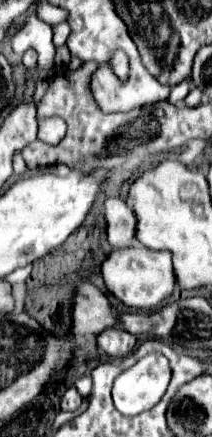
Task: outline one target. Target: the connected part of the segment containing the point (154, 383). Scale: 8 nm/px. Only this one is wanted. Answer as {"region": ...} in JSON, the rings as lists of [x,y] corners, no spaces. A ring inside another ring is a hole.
{"region":[[[151,352],[135,366],[125,370],[113,384],[113,402],[123,416],[135,416],[153,408],[169,384],[169,362]]]}

